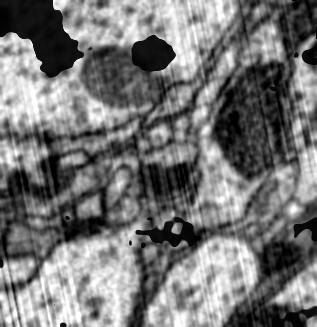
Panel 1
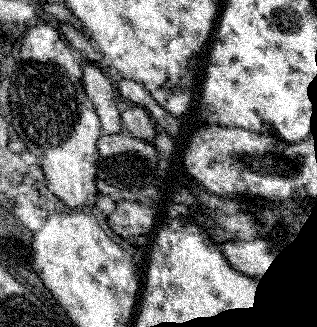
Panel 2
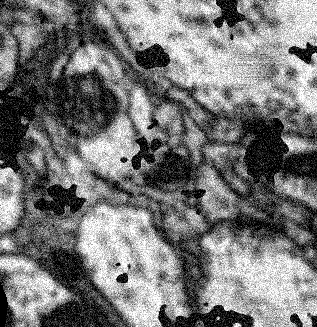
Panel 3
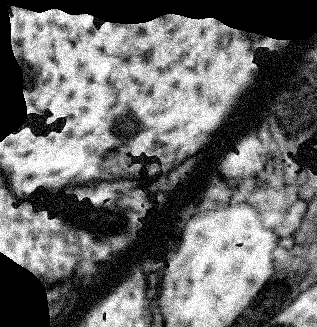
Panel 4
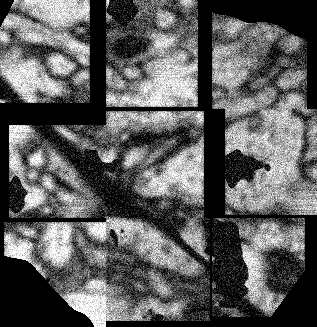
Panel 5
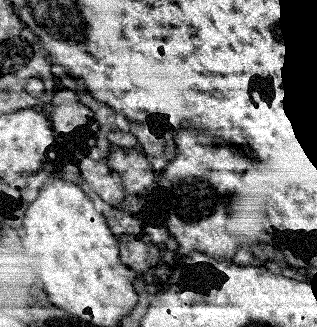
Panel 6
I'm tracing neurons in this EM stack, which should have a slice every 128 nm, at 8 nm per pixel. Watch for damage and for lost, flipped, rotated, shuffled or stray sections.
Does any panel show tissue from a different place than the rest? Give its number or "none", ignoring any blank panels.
5

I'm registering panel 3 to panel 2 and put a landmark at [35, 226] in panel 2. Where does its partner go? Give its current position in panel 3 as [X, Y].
[81, 232]

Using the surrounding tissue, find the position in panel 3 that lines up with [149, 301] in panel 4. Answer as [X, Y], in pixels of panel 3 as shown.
[194, 281]

